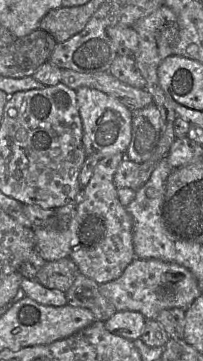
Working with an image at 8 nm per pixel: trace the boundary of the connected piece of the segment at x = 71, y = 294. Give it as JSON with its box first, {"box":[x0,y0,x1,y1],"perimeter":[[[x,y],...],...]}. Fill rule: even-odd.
{"box":[65,274,116,321],"perimeter":[[[79,274],[65,292],[67,305],[89,309],[96,320],[106,321],[116,309],[99,291],[99,284]]]}

